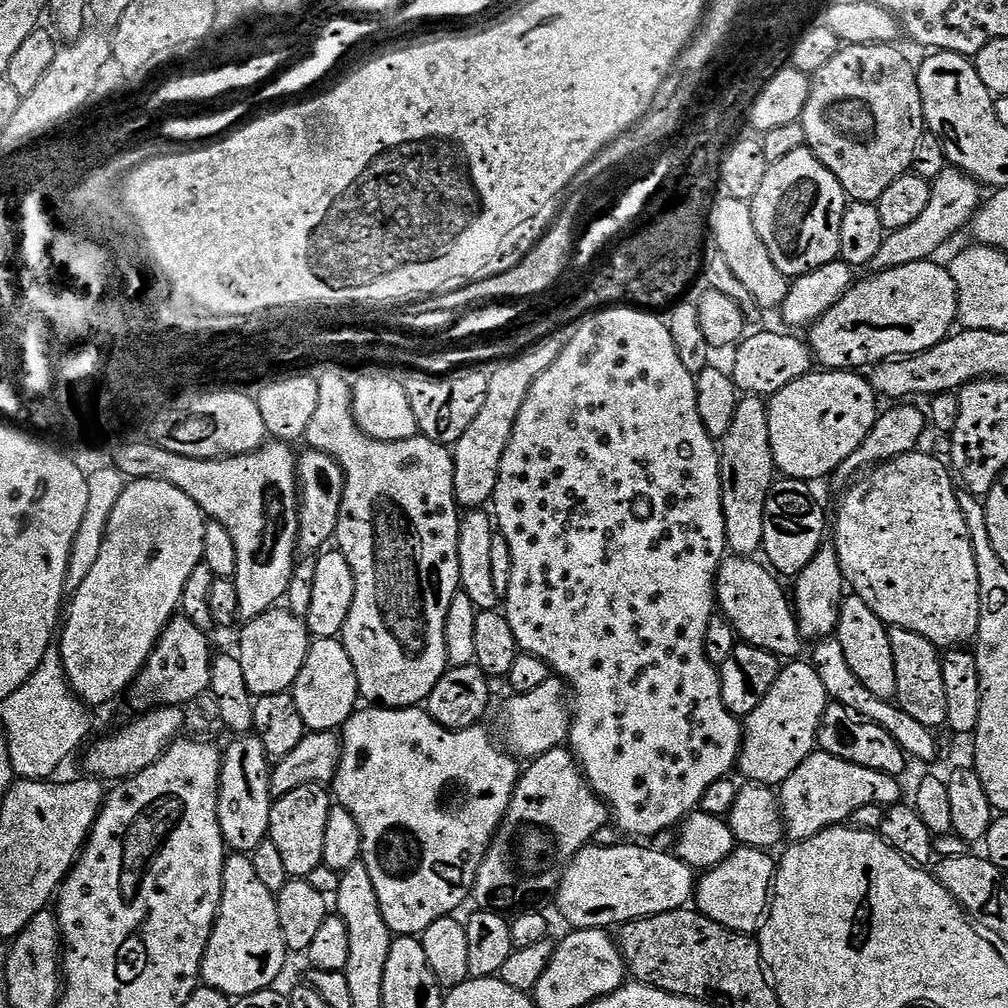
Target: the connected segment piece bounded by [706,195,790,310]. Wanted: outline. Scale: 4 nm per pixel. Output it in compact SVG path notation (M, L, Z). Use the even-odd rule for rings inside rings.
M721 195L719 199L720 201L713 206L712 212L710 208L706 216L711 239L712 236L716 239L715 251L722 258L726 258L727 265L730 266L735 277L749 290L759 308L779 309L788 293L790 280L782 274L782 270L778 270L778 266L774 266L774 258L770 258L770 250L766 250L766 242L758 238L758 230L754 230L751 203L725 195Z

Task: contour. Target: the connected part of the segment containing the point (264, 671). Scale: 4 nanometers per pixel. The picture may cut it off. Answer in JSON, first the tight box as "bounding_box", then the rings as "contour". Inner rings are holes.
{"bounding_box":[238,606,310,698],"contour":[[[277,606],[266,614],[247,621],[243,627],[239,629],[241,632],[238,657],[242,675],[246,677],[246,686],[252,697],[259,698],[289,691],[298,674],[302,674],[302,666],[306,662],[310,647],[307,623],[296,617],[287,607]]]}

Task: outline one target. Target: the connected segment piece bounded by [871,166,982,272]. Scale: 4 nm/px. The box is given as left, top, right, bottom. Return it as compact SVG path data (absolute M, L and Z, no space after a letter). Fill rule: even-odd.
M951 166L944 169L938 179L931 181L932 193L926 210L910 226L906 226L897 232L888 232L882 242L882 250L874 254L871 267L876 272L885 272L898 266L910 266L910 262L922 262L931 260L937 254L936 251L947 242L951 236L956 236L960 231L971 225L972 217L982 203L981 185L970 176L965 176L958 168Z

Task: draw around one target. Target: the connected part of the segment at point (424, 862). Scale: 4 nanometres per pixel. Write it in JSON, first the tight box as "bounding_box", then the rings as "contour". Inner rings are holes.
{"bounding_box":[334,706,522,937],"contour":[[[364,706],[353,712],[342,729],[342,754],[340,766],[336,771],[334,781],[334,800],[337,805],[346,810],[358,822],[362,830],[362,850],[360,855],[366,870],[370,870],[370,882],[374,882],[374,891],[378,894],[378,906],[382,906],[382,918],[386,918],[386,926],[396,936],[419,937],[430,926],[430,922],[438,922],[438,918],[459,913],[459,908],[473,895],[476,886],[476,871],[488,853],[488,847],[496,837],[496,831],[504,822],[504,815],[516,786],[522,775],[521,765],[515,755],[509,754],[499,743],[492,741],[490,733],[484,726],[477,726],[460,731],[443,728],[423,707],[415,708],[385,708],[383,706]]]}

